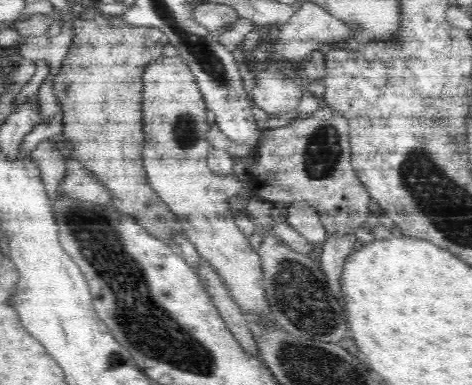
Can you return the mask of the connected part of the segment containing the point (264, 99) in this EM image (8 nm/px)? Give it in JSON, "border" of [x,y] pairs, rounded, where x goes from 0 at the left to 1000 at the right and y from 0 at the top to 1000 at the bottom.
{"border":[[[570,177],[542,197],[532,255],[564,296],[589,299],[629,286],[642,244],[629,223],[627,205]]]}

